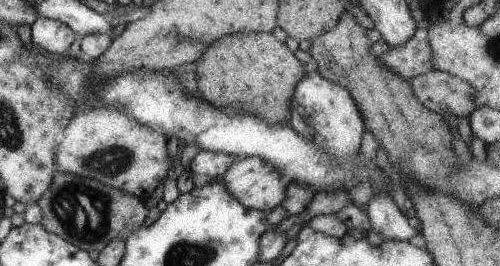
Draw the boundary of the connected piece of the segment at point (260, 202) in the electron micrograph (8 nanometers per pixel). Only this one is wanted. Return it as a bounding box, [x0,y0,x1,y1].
[221,156,286,212]

